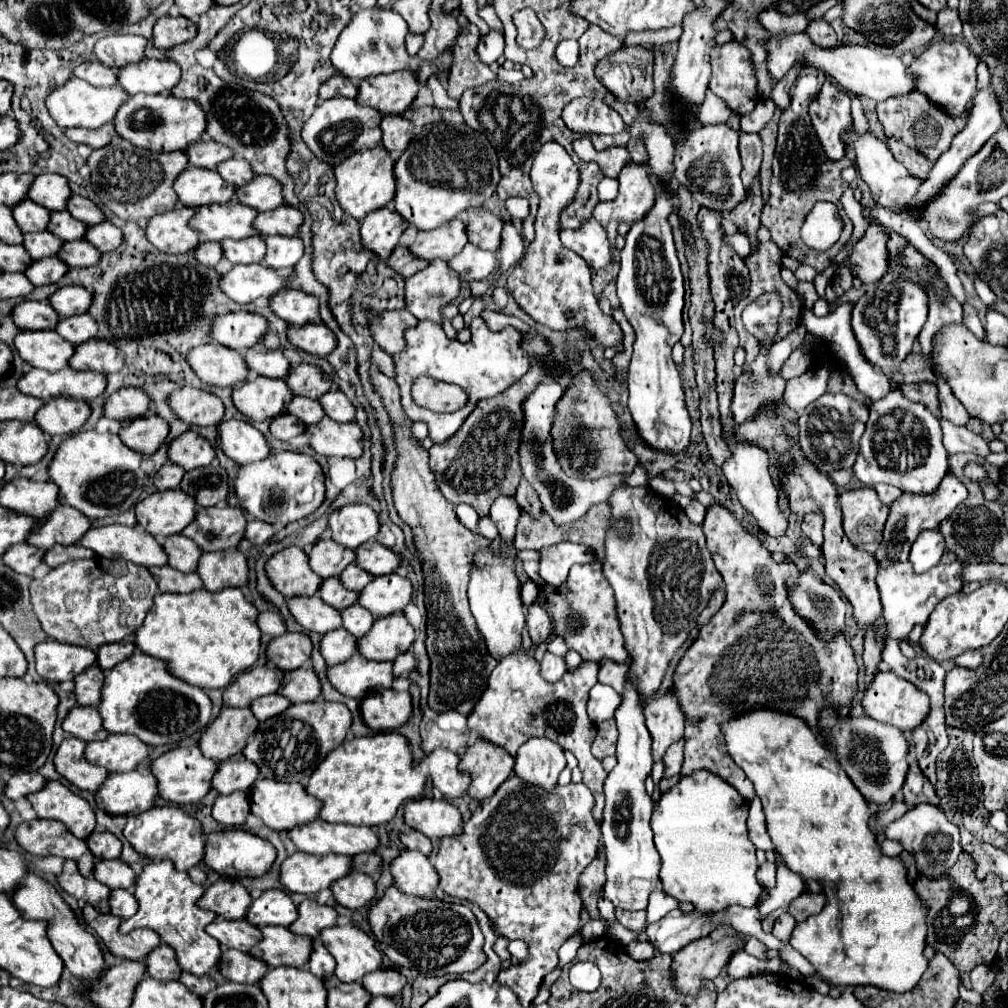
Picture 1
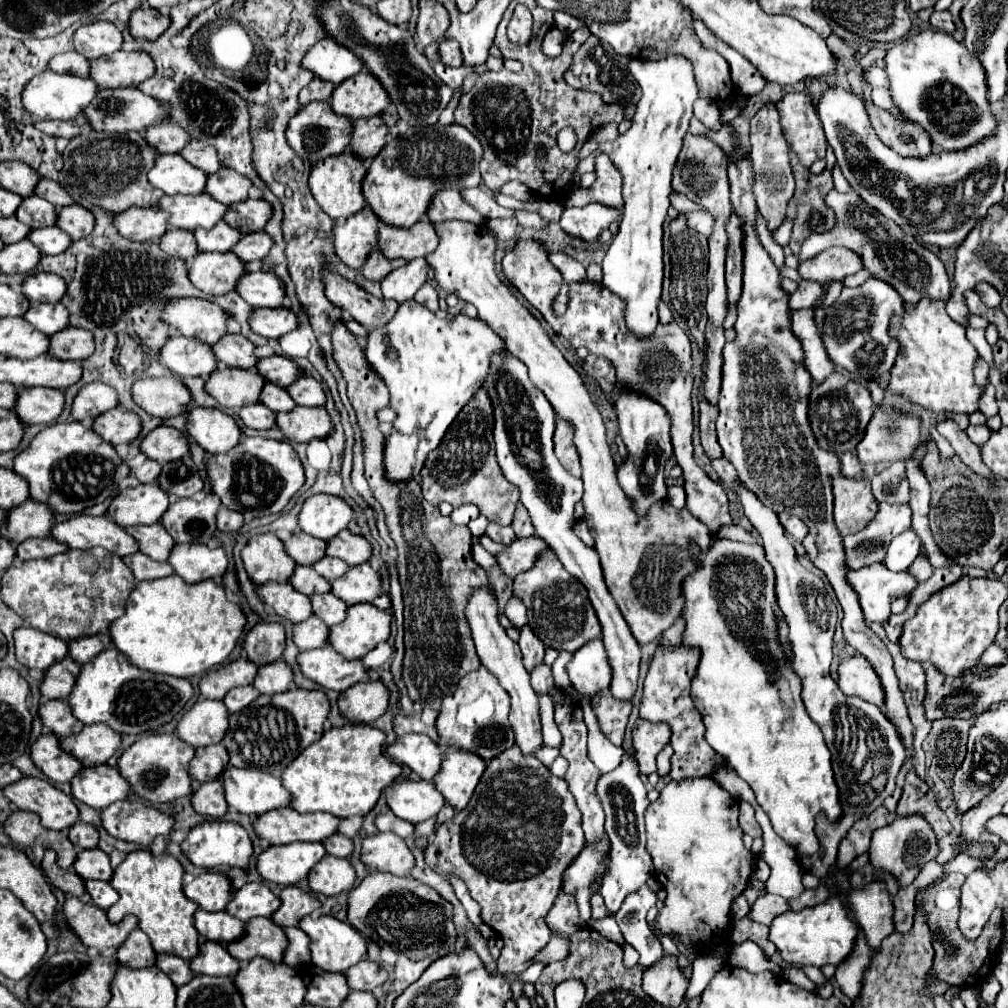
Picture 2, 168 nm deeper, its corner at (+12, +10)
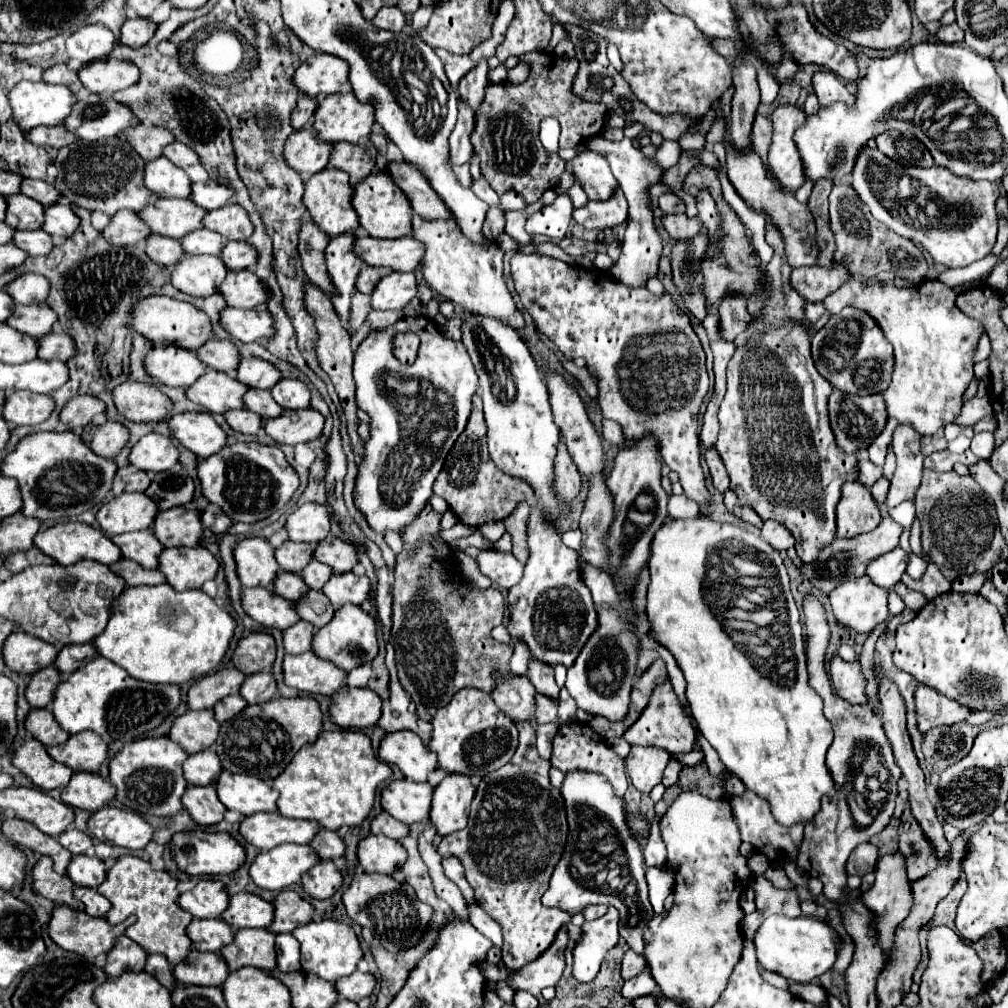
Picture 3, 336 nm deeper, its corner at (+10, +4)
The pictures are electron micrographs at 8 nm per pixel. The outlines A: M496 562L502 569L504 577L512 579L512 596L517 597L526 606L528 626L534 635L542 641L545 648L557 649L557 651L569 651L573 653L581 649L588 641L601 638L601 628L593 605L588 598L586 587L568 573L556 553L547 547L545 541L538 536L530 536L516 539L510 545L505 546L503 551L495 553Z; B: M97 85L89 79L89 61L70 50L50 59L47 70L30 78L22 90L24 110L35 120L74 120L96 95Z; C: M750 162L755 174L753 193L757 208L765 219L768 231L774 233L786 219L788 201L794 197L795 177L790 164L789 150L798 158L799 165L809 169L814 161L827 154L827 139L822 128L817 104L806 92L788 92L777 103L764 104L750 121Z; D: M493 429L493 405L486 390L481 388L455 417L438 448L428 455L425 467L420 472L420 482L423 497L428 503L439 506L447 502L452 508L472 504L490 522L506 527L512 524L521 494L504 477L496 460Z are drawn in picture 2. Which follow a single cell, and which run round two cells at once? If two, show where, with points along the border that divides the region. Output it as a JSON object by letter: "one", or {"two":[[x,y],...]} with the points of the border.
{"A":{"two":[[547,548],[533,561],[533,565],[530,568],[520,572],[512,579]]},"B":{"two":[[48,68],[60,74],[68,73],[88,78]]},"C":{"two":[[775,104],[774,106],[779,116],[778,121],[781,135],[789,149]]},"D":"one"}

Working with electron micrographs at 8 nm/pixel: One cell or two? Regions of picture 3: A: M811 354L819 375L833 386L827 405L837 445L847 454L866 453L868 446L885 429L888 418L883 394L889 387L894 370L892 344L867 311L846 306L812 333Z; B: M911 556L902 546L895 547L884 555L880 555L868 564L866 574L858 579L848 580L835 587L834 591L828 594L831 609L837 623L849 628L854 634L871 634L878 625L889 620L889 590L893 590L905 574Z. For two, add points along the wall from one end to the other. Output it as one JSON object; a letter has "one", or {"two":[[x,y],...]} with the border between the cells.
{"A":{"two":[[833,387],[836,386],[849,394],[882,394]]},"B":{"two":[[865,574],[877,585],[889,589]]}}

